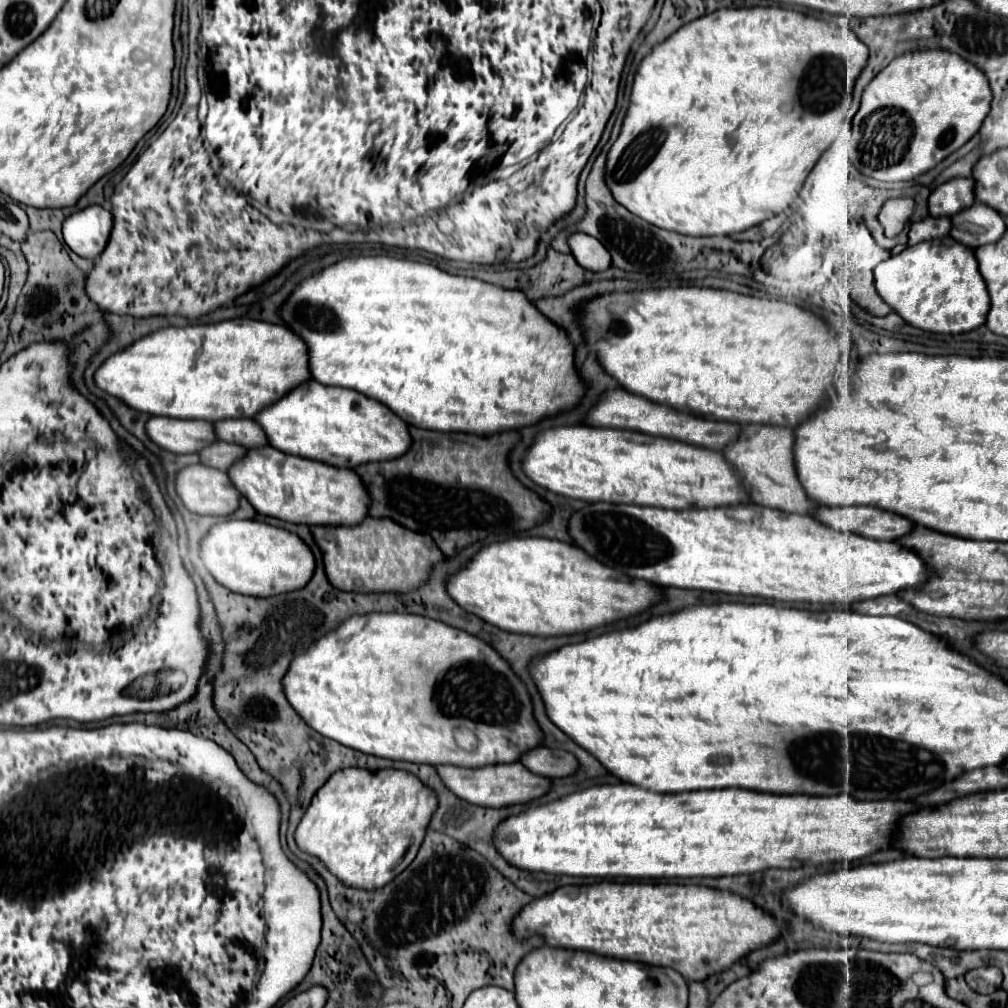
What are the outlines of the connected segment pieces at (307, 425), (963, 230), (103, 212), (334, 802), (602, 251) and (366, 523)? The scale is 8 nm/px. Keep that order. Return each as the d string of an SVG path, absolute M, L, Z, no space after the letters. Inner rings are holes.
M313 379L303 381L281 399L263 407L253 421L259 423L271 447L341 469L401 457L411 445L407 423L391 413L391 409L357 391L323 387Z
M975 203L971 209L963 209L951 217L951 225L951 237L971 249L995 243L1007 229L1003 217L981 203Z
M89 205L63 221L63 239L77 255L95 259L103 253L111 227L111 213L101 205Z
M341 769L313 795L295 831L295 843L317 857L343 885L379 889L415 859L433 811L435 793L407 771Z
M571 233L567 245L575 257L575 261L589 271L603 271L611 265L607 249L591 235L585 233Z
M367 515L357 525L315 525L309 527L323 553L327 579L341 591L407 591L419 587L433 563L443 559L435 541L425 533L407 531L387 517Z

